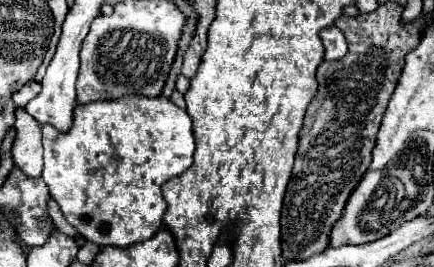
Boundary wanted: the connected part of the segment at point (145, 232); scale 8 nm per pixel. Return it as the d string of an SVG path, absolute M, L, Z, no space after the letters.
M122 97L118 101L96 101L90 105L76 105L74 109L74 123L72 129L68 133L58 133L54 127L44 125L44 171L42 171L42 179L46 181L46 185L50 187L50 195L52 199L58 203L62 215L66 217L66 221L90 243L96 243L98 247L118 247L118 249L128 249L134 243L146 241L152 235L156 235L156 231L162 227L162 215L166 211L166 201L162 197L162 185L172 179L182 175L190 165L192 165L192 153L194 153L194 137L192 137L192 121L188 117L188 113L180 107L176 107L172 101L164 99L164 97Z

